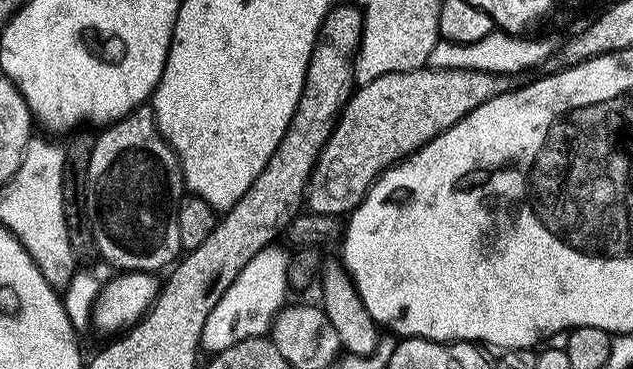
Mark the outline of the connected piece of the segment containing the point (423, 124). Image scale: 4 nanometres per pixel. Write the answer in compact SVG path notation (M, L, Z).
M430 68L422 72L414 70L400 74L386 74L373 80L373 84L359 86L340 114L335 130L321 152L319 163L316 164L311 182L307 186L306 209L312 214L329 216L336 220L342 219L342 214L344 216L354 214L355 209L366 200L372 184L386 170L390 170L404 158L410 158L437 136L449 132L449 128L455 127L461 120L468 118L473 111L481 108L481 104L489 104L489 100L509 94L516 88L516 79L509 74Z

